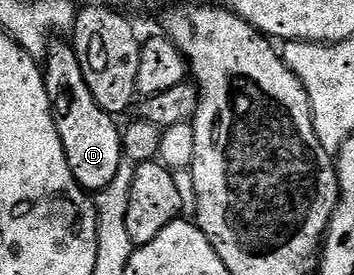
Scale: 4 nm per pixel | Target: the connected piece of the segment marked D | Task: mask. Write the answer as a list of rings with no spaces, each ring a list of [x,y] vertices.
[[[53,41],[42,59],[46,92],[74,180],[78,180],[85,192],[97,192],[106,188],[118,175],[119,160],[124,156],[120,139],[122,130],[119,125],[116,127],[117,119],[107,114],[98,100],[94,100],[94,92],[90,92],[90,84],[86,84],[82,64],[76,55],[76,47],[71,41],[60,41]]]

